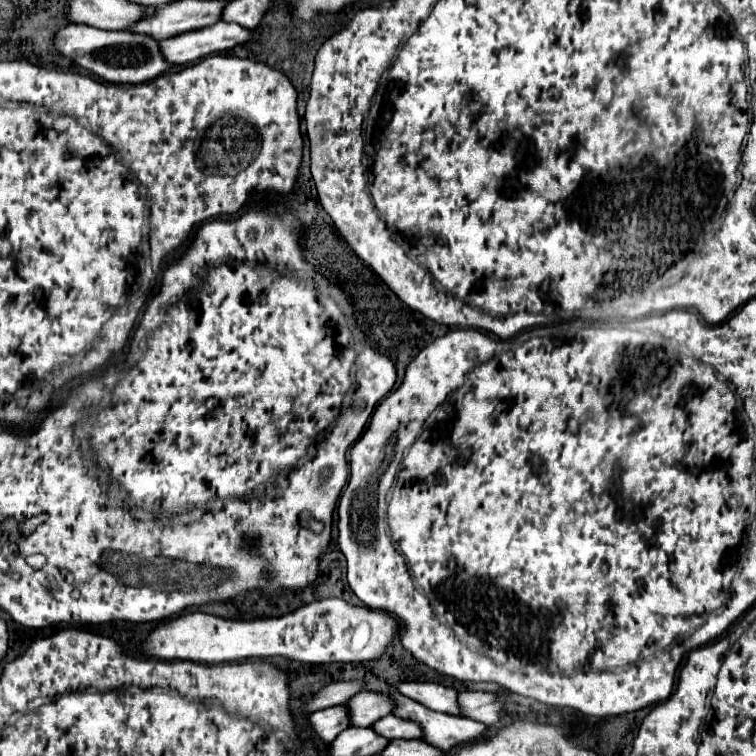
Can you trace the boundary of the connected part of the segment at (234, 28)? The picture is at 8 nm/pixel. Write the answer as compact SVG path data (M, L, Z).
M219 21L215 25L187 31L183 35L175 35L159 41L161 55L167 63L179 67L185 63L199 61L207 55L221 53L233 49L237 43L243 43L251 37L249 29L243 29L235 23Z

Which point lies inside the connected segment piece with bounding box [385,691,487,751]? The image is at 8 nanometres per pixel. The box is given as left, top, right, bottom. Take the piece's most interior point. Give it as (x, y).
(443, 731)

